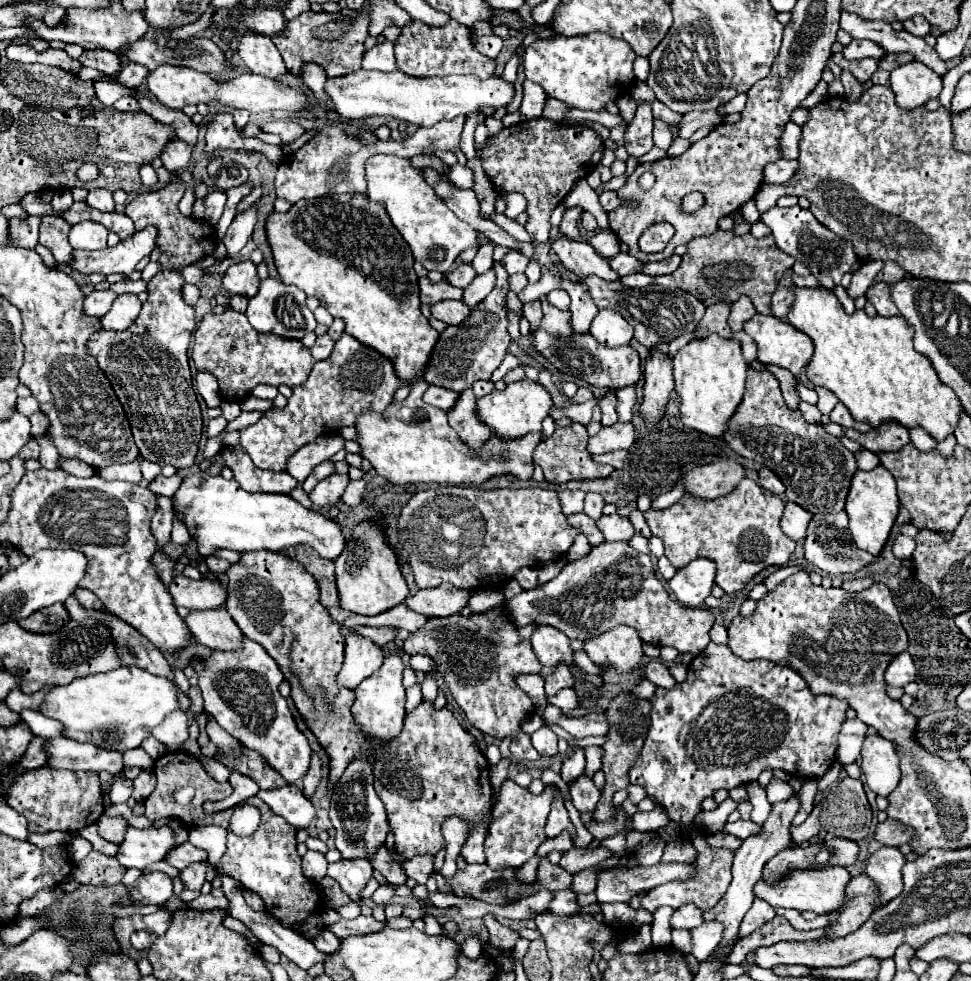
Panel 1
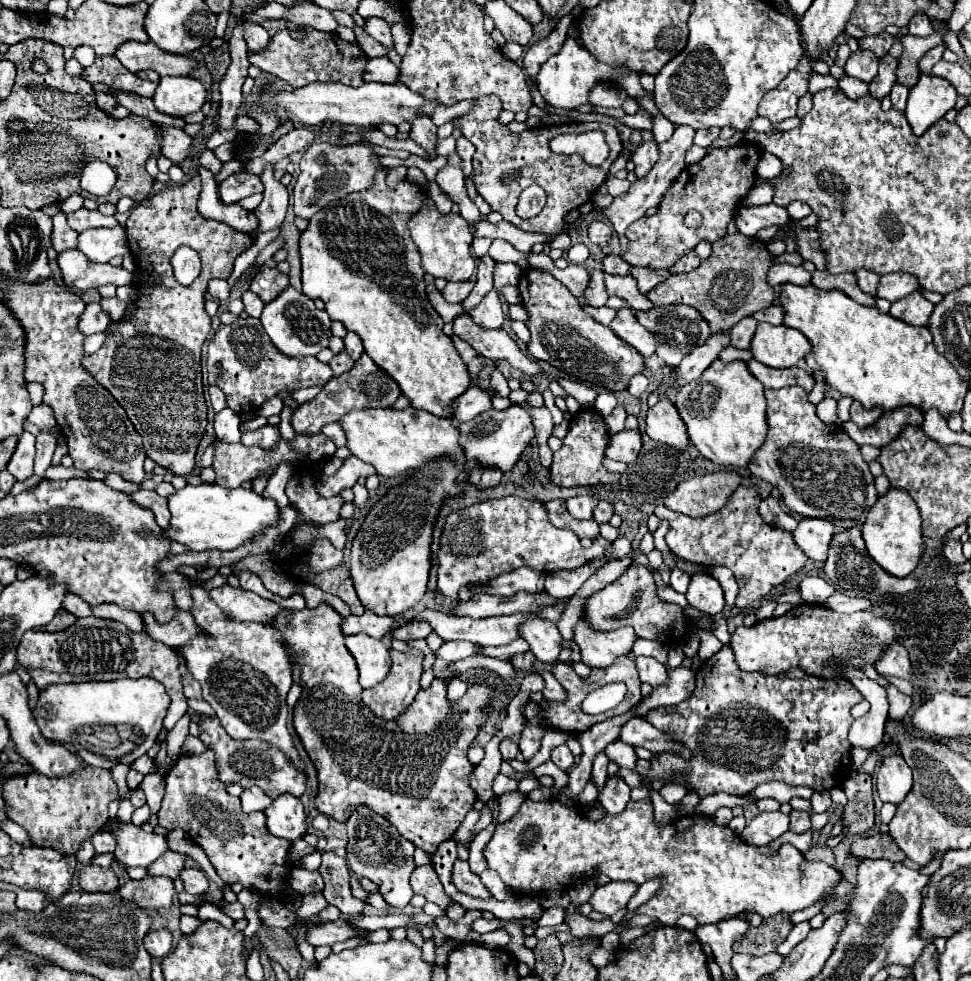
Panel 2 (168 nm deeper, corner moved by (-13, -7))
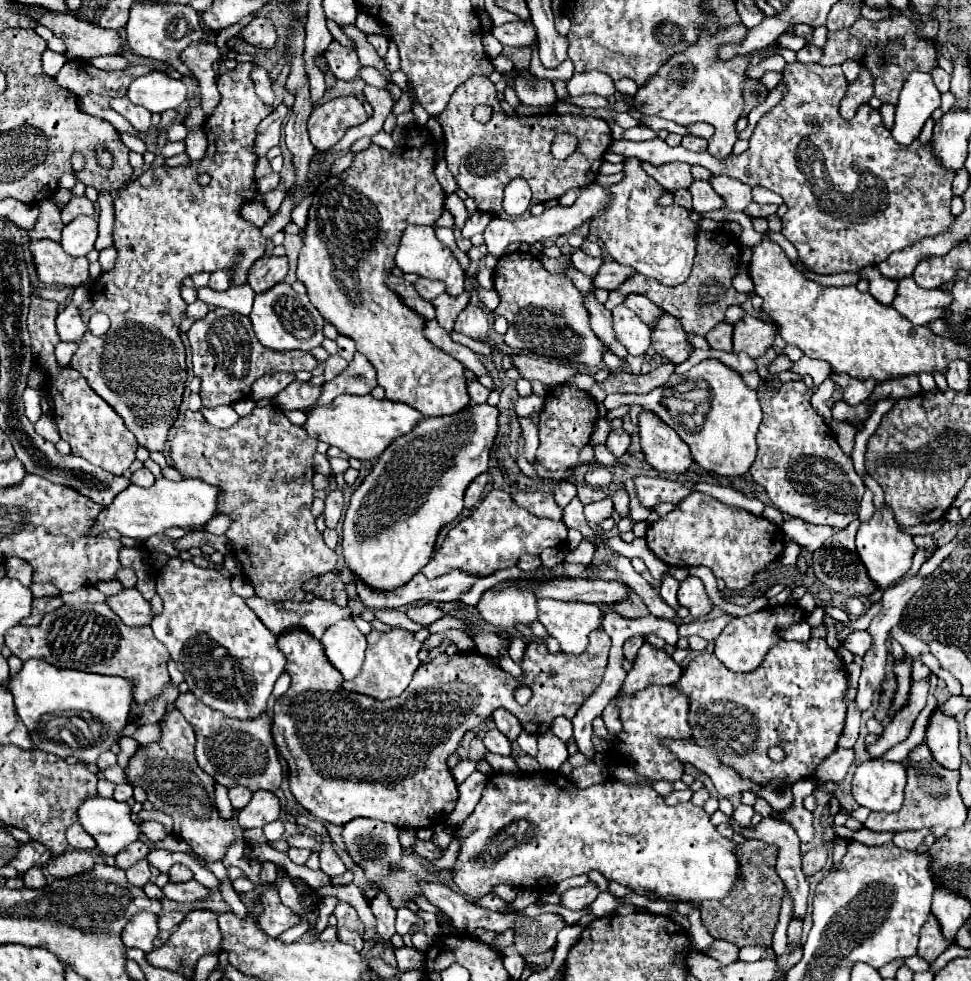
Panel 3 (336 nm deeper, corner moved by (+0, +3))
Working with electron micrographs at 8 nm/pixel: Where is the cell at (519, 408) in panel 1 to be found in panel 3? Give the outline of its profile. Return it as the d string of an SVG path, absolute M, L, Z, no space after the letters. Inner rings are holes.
M488 403L468 405L464 411L444 417L430 417L416 425L416 429L396 439L378 459L368 477L354 491L348 511L344 515L342 555L354 575L370 589L398 589L406 585L430 561L438 531L442 525L454 521L464 507L464 491L474 477L488 471L490 449L498 433L498 407Z

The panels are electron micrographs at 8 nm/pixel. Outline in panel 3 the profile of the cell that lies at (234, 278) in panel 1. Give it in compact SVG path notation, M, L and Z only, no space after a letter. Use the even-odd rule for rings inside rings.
M264 255L248 271L248 285L254 289L254 293L264 293L270 287L274 287L276 283L284 281L286 273L288 273L286 257Z

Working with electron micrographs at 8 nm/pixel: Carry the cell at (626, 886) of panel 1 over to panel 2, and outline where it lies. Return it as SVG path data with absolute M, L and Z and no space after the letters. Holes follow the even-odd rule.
M609 881L607 885L601 885L595 889L595 893L589 899L589 905L599 911L605 917L611 917L619 909L623 909L629 899L635 895L637 885L629 881Z

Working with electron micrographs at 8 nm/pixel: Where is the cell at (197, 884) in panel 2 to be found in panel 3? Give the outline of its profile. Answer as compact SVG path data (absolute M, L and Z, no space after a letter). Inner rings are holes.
M176 863L176 865L170 867L168 877L170 877L172 883L182 883L182 881L190 881L190 879L192 879L192 871L190 871L186 865Z

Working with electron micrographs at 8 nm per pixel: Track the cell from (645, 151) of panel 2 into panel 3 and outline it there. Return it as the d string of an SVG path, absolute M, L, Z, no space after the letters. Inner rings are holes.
M636 157L624 159L624 179L618 185L608 187L614 195L614 203L606 213L596 215L590 227L604 241L606 253L622 263L634 267L638 273L652 277L664 285L680 285L688 279L694 259L694 237L698 233L698 225L690 221L688 211L680 205L660 207L656 199L662 195L662 185L658 185L648 173L642 169L642 161Z

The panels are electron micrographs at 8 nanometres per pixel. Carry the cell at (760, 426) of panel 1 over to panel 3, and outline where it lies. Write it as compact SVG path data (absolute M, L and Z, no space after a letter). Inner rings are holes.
M764 381L758 389L758 401L764 413L760 431L758 431L758 457L750 469L752 479L762 485L776 509L788 513L792 517L800 517L814 525L830 525L834 529L844 529L854 519L858 519L860 501L866 491L862 477L856 473L852 459L842 453L836 435L824 423L824 419L810 405L812 391L804 385L804 381L788 381L780 387L768 387Z

